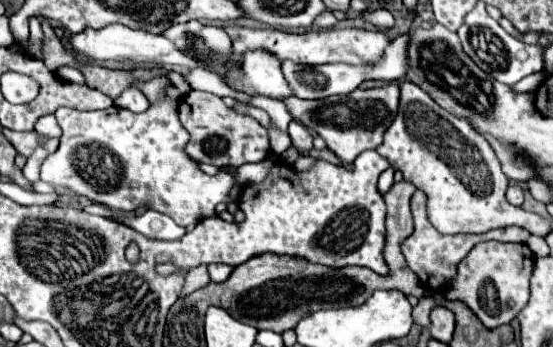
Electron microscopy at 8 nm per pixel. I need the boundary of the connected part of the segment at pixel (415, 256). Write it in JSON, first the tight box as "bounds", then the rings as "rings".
{"bounds":[401,190,531,290],"rings":[[[419,190],[413,194],[413,218],[415,218],[415,232],[403,242],[401,250],[407,258],[409,268],[419,276],[419,280],[423,282],[423,286],[431,286],[431,290],[439,290],[443,288],[447,282],[451,282],[451,278],[455,278],[455,266],[469,254],[469,250],[483,240],[499,240],[499,242],[527,242],[527,238],[531,236],[527,230],[521,230],[517,226],[509,226],[509,228],[501,228],[501,230],[491,230],[489,234],[457,234],[457,236],[443,236],[441,232],[437,232],[433,228],[433,224],[427,218],[427,210],[425,210],[425,194],[421,194]]]}

